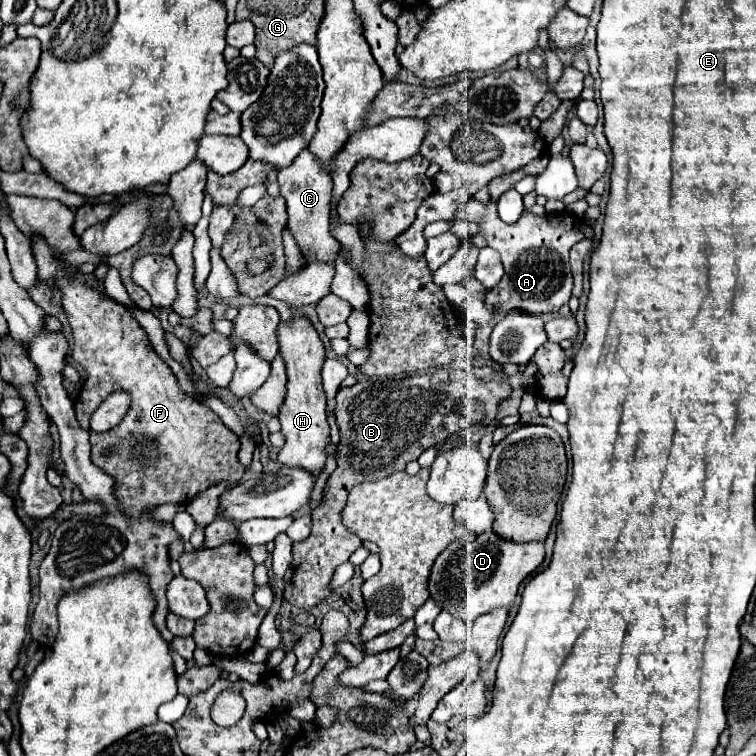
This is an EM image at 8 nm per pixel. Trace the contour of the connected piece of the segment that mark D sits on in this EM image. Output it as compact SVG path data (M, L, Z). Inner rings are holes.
M493 531L477 535L473 541L461 547L461 539L453 541L433 563L429 575L429 593L437 605L473 625L473 621L491 609L509 607L519 591L519 585L529 577L545 557L543 543L521 543L503 541Z

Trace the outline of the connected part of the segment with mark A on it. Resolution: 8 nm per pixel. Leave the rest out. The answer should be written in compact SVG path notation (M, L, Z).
M487 203L487 213L481 219L481 235L487 239L487 245L499 251L501 261L505 265L503 279L491 287L485 295L485 307L493 315L505 315L513 309L545 315L557 313L561 305L565 305L571 297L573 275L569 267L569 249L585 239L593 237L591 225L569 213L547 213L543 217L523 213L517 223L503 223L497 215L495 203Z

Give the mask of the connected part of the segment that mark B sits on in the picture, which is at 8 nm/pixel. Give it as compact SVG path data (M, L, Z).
M437 369L433 373L425 373L425 375L415 375L415 377L407 377L401 381L359 381L353 387L345 387L339 389L335 401L335 417L337 417L337 425L339 425L339 445L337 445L337 469L331 473L329 481L325 483L325 493L323 493L323 501L317 509L311 511L313 515L313 529L311 535L293 545L293 563L291 569L287 569L285 573L285 599L303 611L309 611L311 607L315 607L317 603L321 603L323 599L329 597L331 589L329 589L329 581L335 573L335 569L349 560L349 555L361 547L361 539L347 531L341 523L341 509L345 507L347 501L347 493L359 485L361 481L377 481L383 477L389 477L397 471L403 471L405 465L409 461L415 461L423 449L429 449L437 443L443 443L449 435L453 433L461 433L467 431L471 427L487 427L489 423L493 423L493 419L497 417L497 409L499 403L503 399L507 399L511 395L511 385L501 381L481 381L477 377L473 377L467 371L461 369Z

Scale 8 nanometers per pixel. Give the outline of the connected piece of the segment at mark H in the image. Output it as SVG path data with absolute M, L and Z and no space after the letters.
M295 317L291 323L279 325L279 353L287 365L287 397L279 413L281 433L285 435L285 445L279 449L277 461L285 467L299 467L311 475L319 475L325 467L325 445L329 445L329 425L327 425L327 399L321 385L321 365L325 361L323 343L307 317Z

